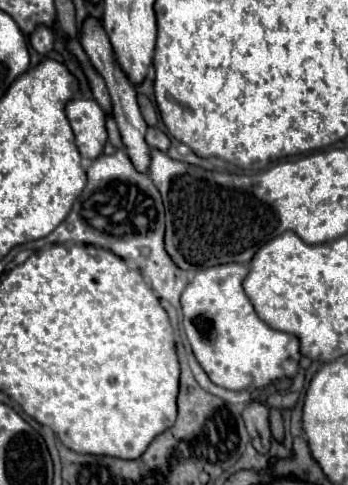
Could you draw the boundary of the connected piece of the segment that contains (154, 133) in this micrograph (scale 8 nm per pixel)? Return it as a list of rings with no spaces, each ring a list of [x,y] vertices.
[[[148,127],[146,143],[154,149],[160,149],[160,151],[166,151],[170,147],[170,139],[166,137],[166,133],[160,127]]]

